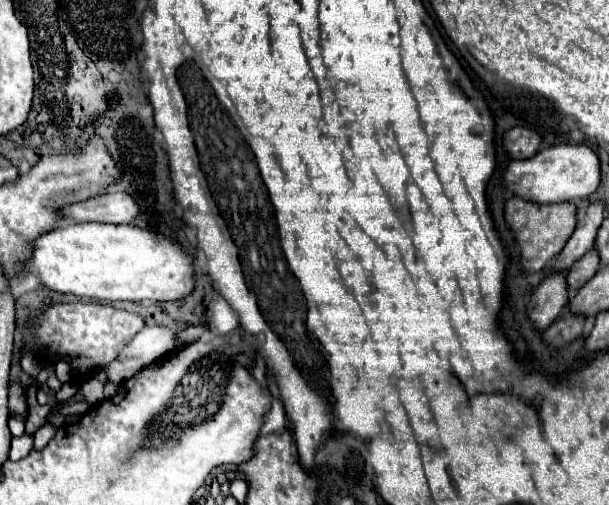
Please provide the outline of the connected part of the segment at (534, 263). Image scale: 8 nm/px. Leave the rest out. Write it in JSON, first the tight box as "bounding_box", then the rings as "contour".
{"bounding_box":[505,196,577,274],"contour":[[[513,196],[505,202],[505,220],[507,226],[515,238],[515,242],[521,248],[521,266],[519,270],[523,274],[531,274],[531,272],[541,272],[547,262],[551,258],[555,258],[565,242],[569,240],[569,236],[575,230],[577,218],[575,218],[575,204],[571,202],[563,202],[563,204],[533,204],[527,202],[519,196]]]}

